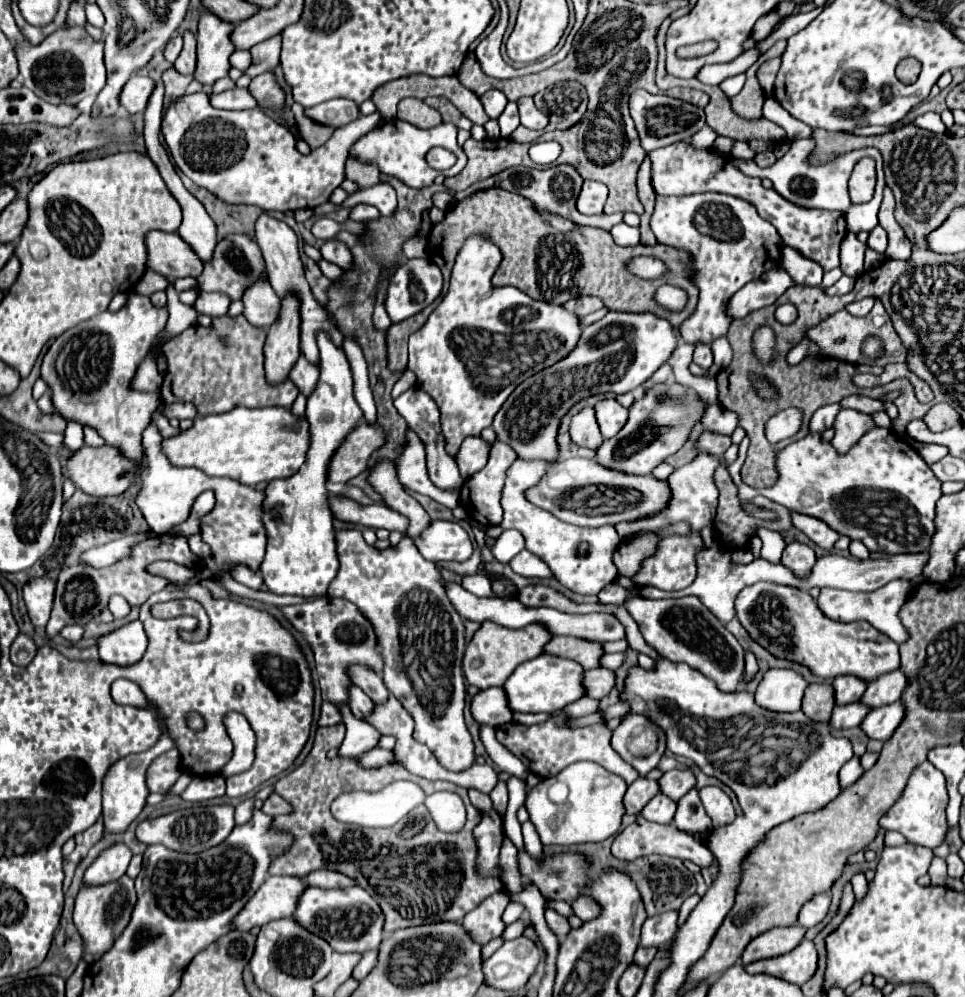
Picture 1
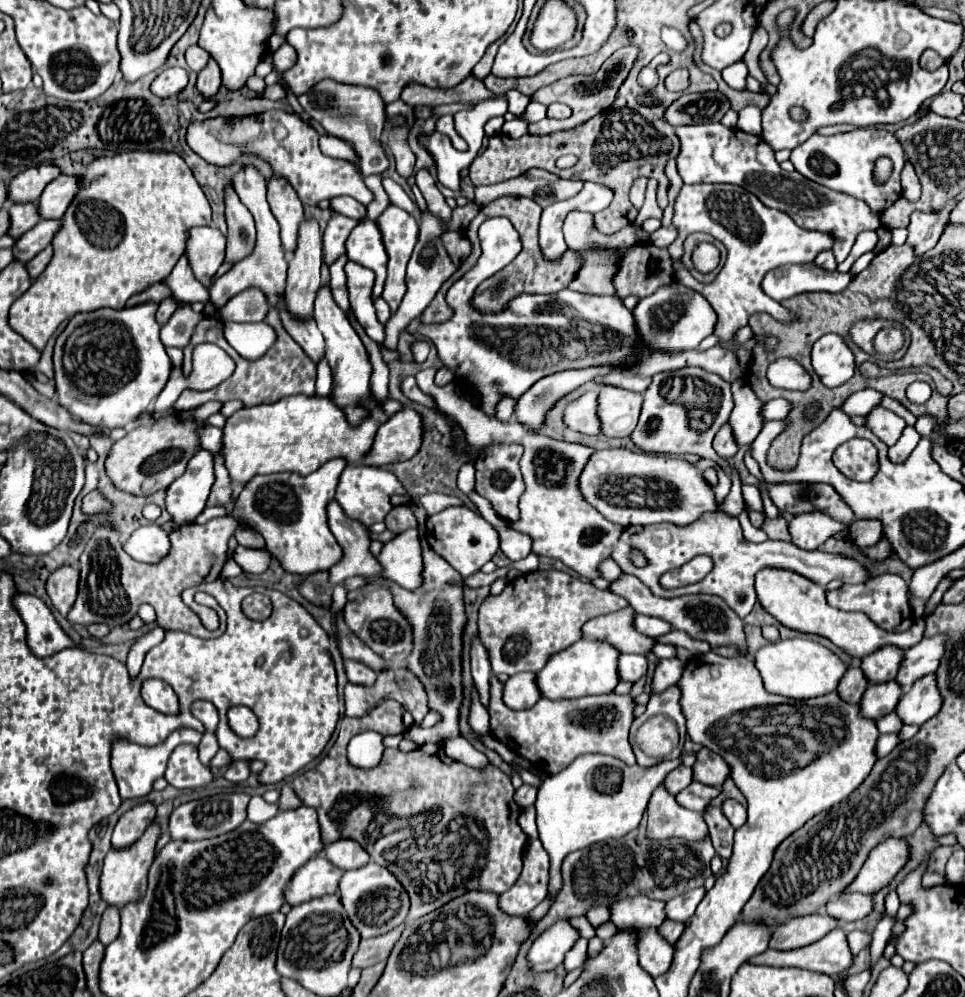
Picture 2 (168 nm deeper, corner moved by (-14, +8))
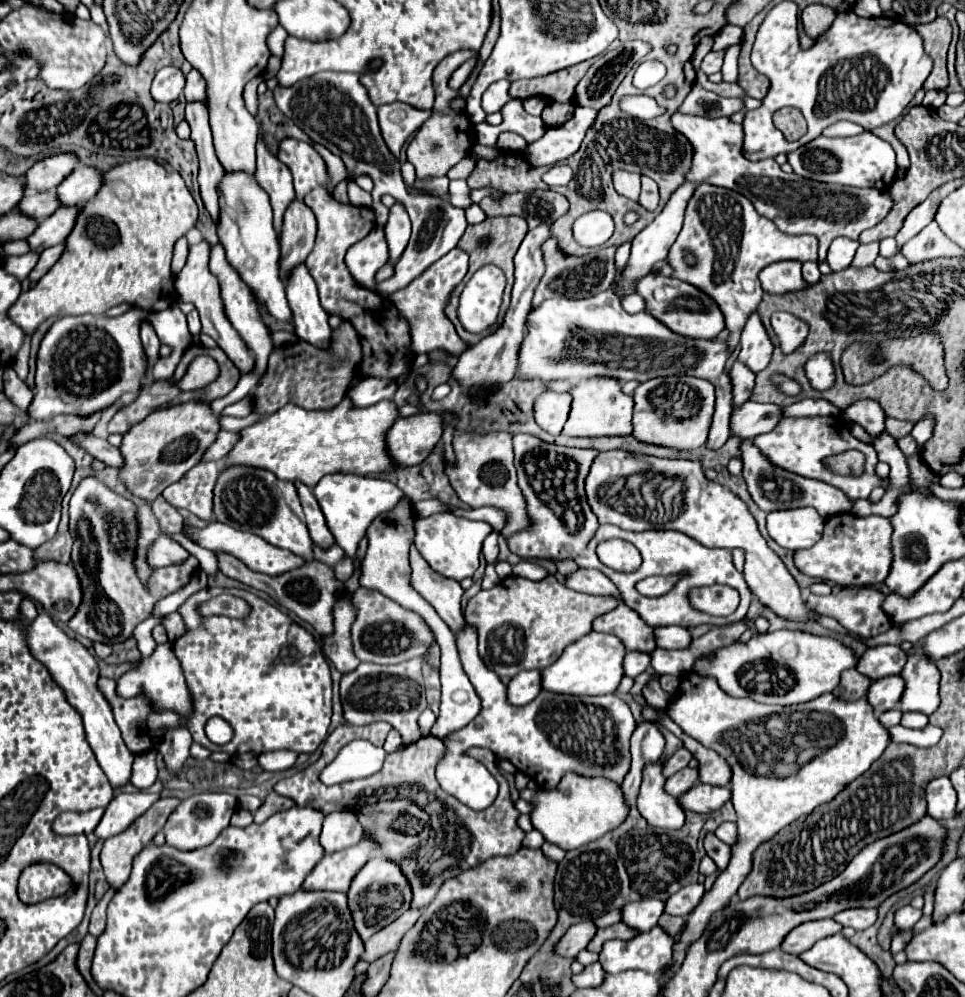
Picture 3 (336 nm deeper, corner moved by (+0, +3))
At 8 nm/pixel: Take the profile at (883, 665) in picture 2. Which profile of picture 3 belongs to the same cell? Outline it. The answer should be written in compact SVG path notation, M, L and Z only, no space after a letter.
M879 645L871 647L861 655L857 663L857 671L867 675L869 679L881 679L887 675L901 673L903 665L907 663L907 653L897 645Z

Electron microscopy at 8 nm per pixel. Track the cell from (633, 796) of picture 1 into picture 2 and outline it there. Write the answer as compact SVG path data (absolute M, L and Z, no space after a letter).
M679 766L679 768L671 770L671 772L665 776L663 786L665 786L667 792L677 794L677 792L681 792L683 788L687 788L691 782L693 782L693 780L691 780L691 768Z

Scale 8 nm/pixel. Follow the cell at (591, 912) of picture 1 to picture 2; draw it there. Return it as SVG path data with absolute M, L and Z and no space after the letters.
M635 896L635 898L621 898L613 904L609 904L611 912L611 922L617 928L633 926L633 928L649 928L649 926L659 926L665 916L663 916L663 902L651 900L647 896Z

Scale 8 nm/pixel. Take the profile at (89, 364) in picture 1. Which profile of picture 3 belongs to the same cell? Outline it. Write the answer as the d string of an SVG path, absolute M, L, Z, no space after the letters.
M131 309L121 317L105 315L79 315L79 317L61 317L45 333L39 355L37 355L37 373L35 373L35 397L29 405L29 417L35 421L47 421L55 415L65 413L95 413L97 409L111 407L129 391L141 389L141 377L145 373L145 355L139 337L141 321L147 313L141 309Z

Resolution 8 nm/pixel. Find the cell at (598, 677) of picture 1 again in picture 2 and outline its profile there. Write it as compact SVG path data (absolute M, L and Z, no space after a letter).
M621 654L619 656L619 680L637 682L647 672L647 658L639 654Z

